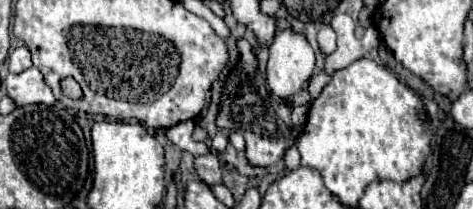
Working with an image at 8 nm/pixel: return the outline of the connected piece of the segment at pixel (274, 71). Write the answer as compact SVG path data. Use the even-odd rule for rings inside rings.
M285 29L269 47L267 87L275 97L293 97L313 75L315 53L301 31Z

